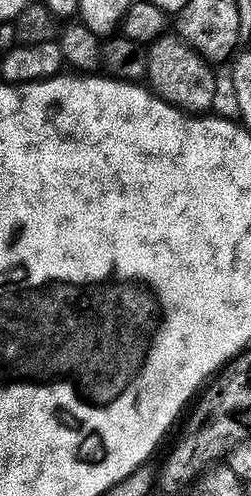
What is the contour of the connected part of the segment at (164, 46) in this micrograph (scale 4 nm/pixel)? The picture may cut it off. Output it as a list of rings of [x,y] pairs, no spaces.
[[[166,35],[153,44],[148,54],[147,81],[152,92],[156,93],[161,100],[190,115],[205,115],[212,110],[215,103],[218,74],[214,66],[204,61],[187,42],[176,35]]]

